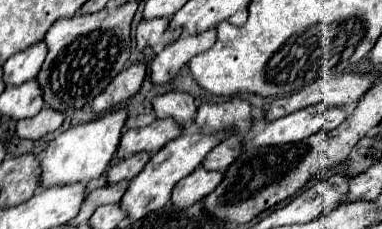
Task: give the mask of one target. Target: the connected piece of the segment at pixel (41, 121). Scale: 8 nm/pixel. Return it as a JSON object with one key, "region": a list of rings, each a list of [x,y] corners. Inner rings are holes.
{"region":[[[43,107],[35,117],[31,119],[21,119],[17,123],[17,135],[25,137],[25,139],[39,139],[51,131],[55,131],[57,127],[61,127],[65,119],[63,111],[51,109],[51,107]]]}

